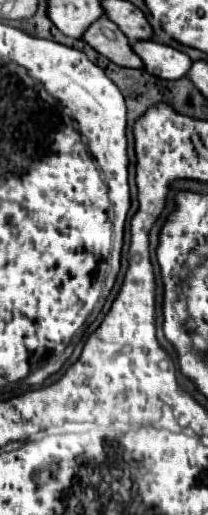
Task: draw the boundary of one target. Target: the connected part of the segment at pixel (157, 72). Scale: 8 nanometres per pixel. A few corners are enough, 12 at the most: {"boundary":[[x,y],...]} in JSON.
{"boundary":[[154,40],[134,42],[144,70],[178,80],[192,66],[184,52]]}

